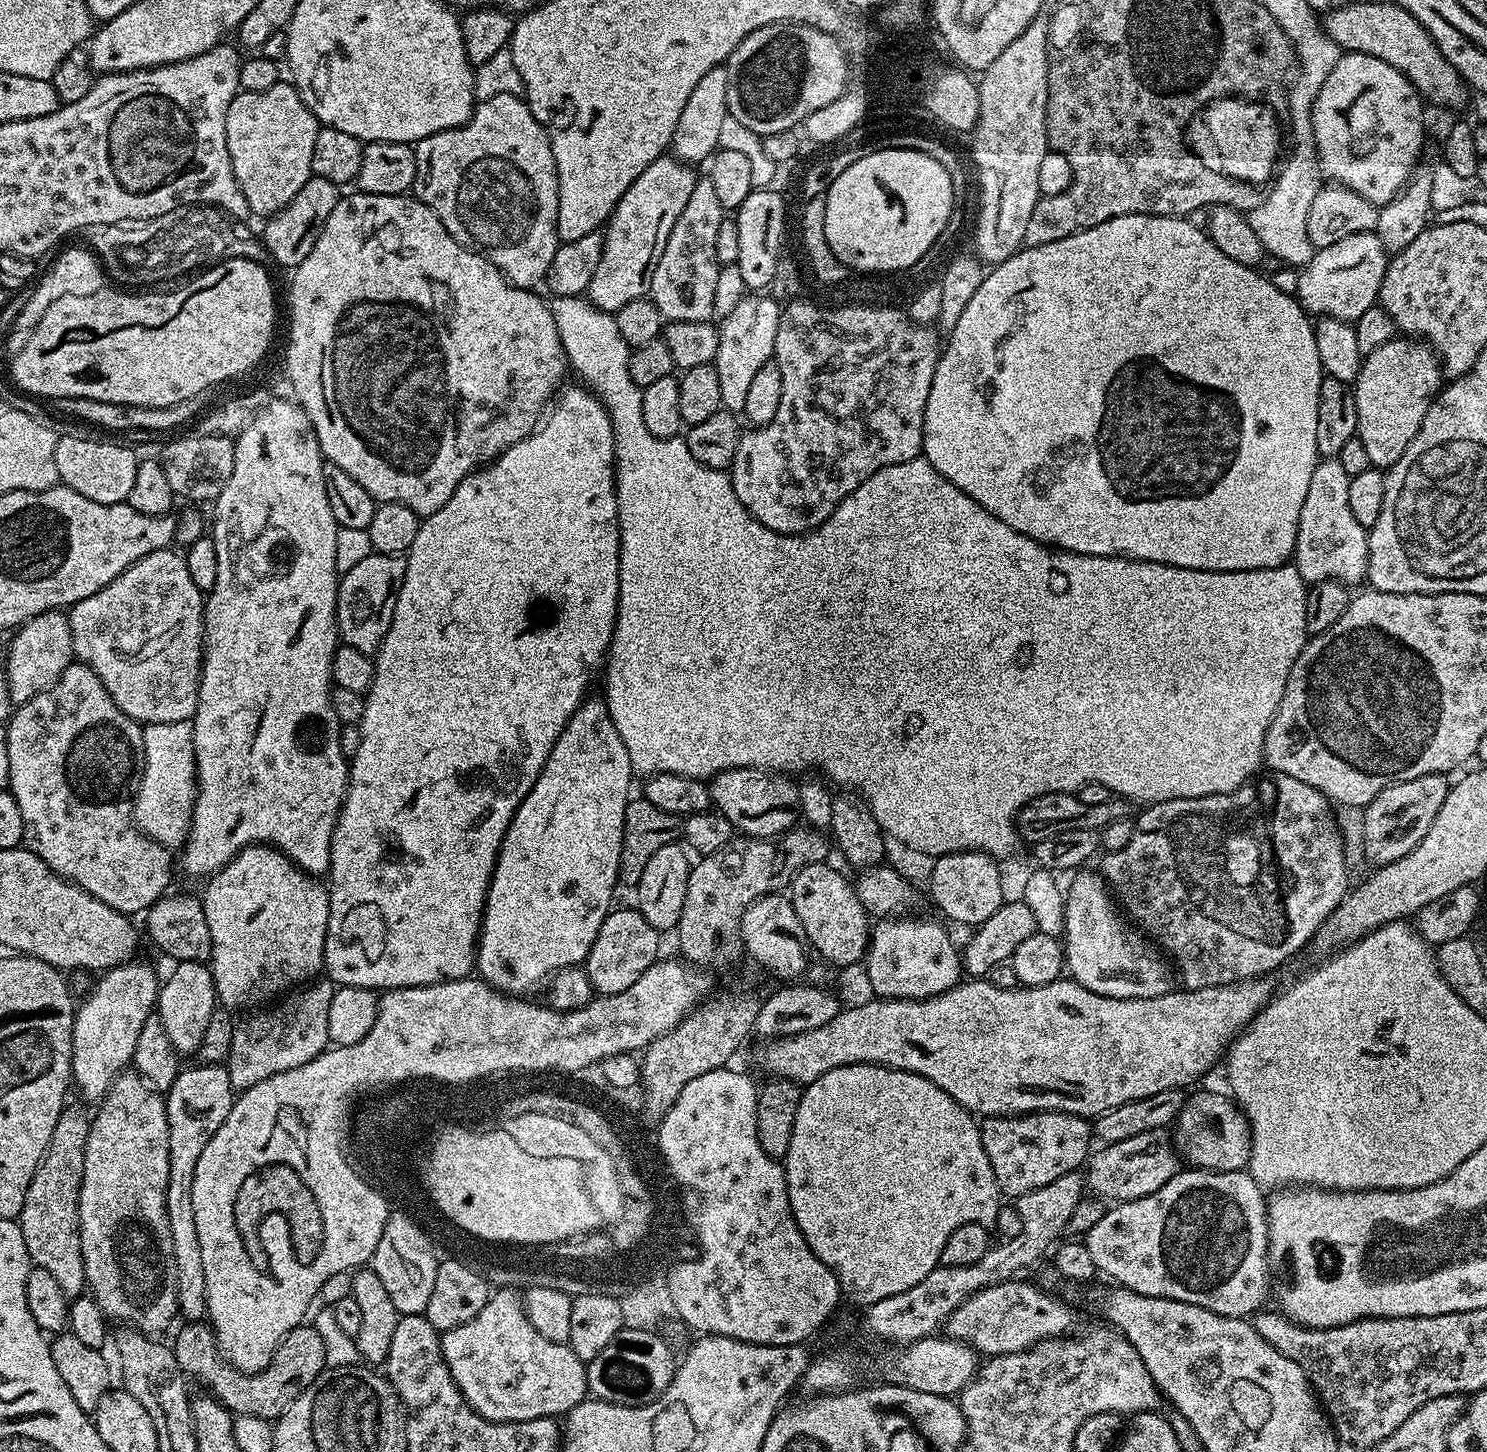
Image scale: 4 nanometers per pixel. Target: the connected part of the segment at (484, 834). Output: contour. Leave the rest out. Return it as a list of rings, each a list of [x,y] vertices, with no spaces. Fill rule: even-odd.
[[[564,386],[564,387],[561,387],[561,388],[560,388],[560,389],[559,389],[559,392],[558,392],[558,395],[557,395],[557,396],[556,396],[556,397],[555,397],[555,400],[554,400],[554,403],[553,403],[553,404],[552,404],[552,405],[551,405],[551,408],[552,408],[552,407],[553,407],[553,408],[552,408],[552,413],[550,413],[550,412],[551,412],[551,408],[550,408],[550,411],[549,411],[549,412],[548,412],[548,413],[547,413],[547,415],[545,415],[545,416],[544,416],[544,417],[543,417],[543,420],[542,420],[542,423],[541,423],[541,424],[540,424],[540,425],[539,425],[539,427],[537,427],[537,429],[536,429],[536,431],[534,431],[534,432],[531,432],[531,434],[530,434],[530,435],[529,435],[529,436],[527,436],[527,437],[526,437],[526,438],[522,438],[522,442],[514,442],[514,446],[510,446],[510,447],[509,447],[509,448],[508,448],[508,449],[507,449],[507,450],[506,450],[506,451],[504,451],[504,453],[503,453],[503,454],[501,454],[501,456],[499,456],[499,458],[497,458],[497,459],[496,459],[496,460],[494,460],[494,461],[492,461],[492,463],[491,463],[491,464],[486,464],[486,465],[484,465],[484,467],[483,467],[483,468],[478,468],[478,469],[476,469],[476,471],[475,471],[475,472],[471,472],[471,474],[469,474],[469,476],[468,476],[468,477],[466,477],[466,478],[465,478],[465,480],[464,480],[464,481],[462,481],[462,483],[461,483],[461,484],[460,484],[460,485],[459,485],[459,486],[458,486],[458,490],[454,490],[454,494],[450,494],[450,502],[446,502],[446,506],[442,506],[442,510],[438,510],[438,511],[437,511],[437,512],[435,512],[435,513],[434,513],[434,514],[430,514],[430,515],[429,515],[429,516],[426,516],[426,517],[423,517],[423,519],[421,519],[421,521],[420,521],[420,529],[419,529],[419,530],[418,530],[418,535],[417,535],[417,536],[415,536],[415,537],[414,537],[414,546],[410,546],[410,550],[409,550],[409,551],[408,551],[408,552],[407,552],[407,553],[406,553],[406,574],[405,574],[405,575],[404,575],[404,577],[403,577],[403,578],[402,578],[402,590],[398,590],[398,598],[397,598],[397,599],[396,599],[396,605],[395,605],[395,606],[394,606],[394,618],[390,618],[390,630],[386,630],[386,638],[385,638],[385,639],[384,639],[384,641],[383,641],[383,642],[382,642],[382,646],[381,646],[381,647],[380,647],[380,648],[379,648],[379,650],[377,650],[377,652],[376,652],[376,653],[374,653],[374,663],[375,663],[375,668],[374,668],[374,670],[373,670],[373,680],[372,680],[372,684],[371,684],[371,685],[370,685],[370,686],[369,686],[369,688],[368,688],[368,691],[367,691],[367,693],[366,693],[366,695],[365,695],[365,696],[364,696],[364,713],[363,713],[363,714],[362,714],[362,718],[361,718],[361,719],[360,719],[360,723],[359,723],[359,725],[358,725],[358,727],[359,727],[359,729],[360,729],[360,741],[359,741],[359,742],[358,742],[358,750],[357,750],[357,751],[356,751],[356,752],[355,752],[355,753],[354,753],[354,755],[353,755],[353,756],[352,756],[352,757],[351,757],[351,758],[350,758],[350,763],[349,763],[349,766],[348,766],[348,792],[347,792],[347,793],[346,793],[346,795],[345,795],[345,796],[344,796],[344,805],[343,805],[343,806],[341,806],[341,808],[340,808],[340,817],[339,817],[339,818],[338,818],[338,822],[337,822],[337,823],[336,823],[336,829],[335,829],[335,830],[334,830],[334,834],[333,834],[333,835],[332,835],[332,853],[331,853],[331,854],[330,854],[330,877],[331,877],[331,876],[332,876],[332,884],[331,884],[331,883],[330,883],[330,887],[329,887],[329,888],[328,888],[328,929],[327,929],[327,930],[326,930],[326,946],[325,946],[325,947],[324,947],[324,967],[323,967],[323,971],[324,971],[324,972],[325,972],[325,973],[326,973],[326,976],[327,976],[327,979],[329,979],[329,980],[331,980],[331,981],[333,981],[333,982],[335,982],[335,983],[336,983],[336,984],[337,984],[337,985],[340,985],[340,986],[347,986],[347,987],[350,987],[350,988],[371,988],[371,989],[373,989],[373,990],[387,990],[387,989],[390,989],[390,988],[409,988],[409,987],[410,987],[410,986],[426,986],[426,985],[427,985],[427,984],[441,984],[441,983],[442,983],[442,982],[446,982],[446,981],[447,981],[447,980],[463,980],[463,979],[465,979],[465,977],[467,977],[467,976],[468,976],[468,975],[469,975],[469,973],[471,973],[471,972],[472,972],[472,971],[473,971],[473,968],[474,968],[474,965],[475,965],[475,962],[476,962],[476,946],[477,946],[477,943],[478,943],[478,941],[479,941],[479,938],[480,938],[480,924],[481,924],[481,923],[482,923],[482,921],[484,921],[484,903],[485,903],[485,902],[486,902],[486,898],[487,898],[487,897],[488,897],[488,887],[489,887],[489,886],[490,886],[490,882],[491,882],[491,881],[492,881],[492,872],[493,872],[493,871],[494,871],[494,869],[496,869],[496,859],[497,859],[497,858],[498,858],[498,854],[499,854],[499,853],[500,853],[500,847],[501,847],[501,846],[502,846],[502,838],[503,838],[503,837],[504,837],[504,835],[505,835],[505,834],[506,834],[506,830],[507,830],[507,829],[508,829],[508,827],[509,827],[509,826],[510,826],[510,822],[511,822],[511,821],[512,821],[512,819],[513,819],[513,818],[514,818],[514,814],[515,814],[515,813],[516,813],[516,811],[517,811],[517,810],[518,810],[518,806],[519,806],[519,805],[520,805],[520,803],[521,803],[521,802],[522,802],[522,798],[526,798],[526,794],[530,794],[530,790],[531,790],[531,789],[532,789],[532,787],[533,787],[533,786],[534,786],[534,782],[535,782],[535,781],[536,781],[536,779],[537,779],[537,778],[538,778],[538,774],[539,774],[539,773],[540,773],[540,771],[541,771],[541,770],[542,770],[542,766],[543,766],[543,765],[544,765],[544,763],[545,763],[545,762],[546,762],[546,758],[550,758],[550,754],[551,754],[551,753],[552,753],[552,747],[553,747],[553,746],[554,746],[554,742],[558,742],[558,738],[559,738],[559,737],[560,737],[560,735],[561,735],[561,734],[562,734],[562,730],[563,730],[563,729],[564,729],[564,727],[565,727],[565,726],[566,726],[566,722],[570,722],[570,718],[571,718],[571,717],[572,717],[572,716],[573,716],[573,714],[575,714],[575,713],[576,713],[576,711],[577,711],[577,710],[578,710],[578,706],[579,706],[579,705],[580,705],[580,703],[582,703],[582,702],[583,702],[583,700],[584,700],[584,699],[585,699],[585,698],[586,698],[586,697],[587,697],[587,696],[588,696],[588,695],[589,695],[589,692],[588,692],[588,687],[590,687],[590,686],[591,686],[591,684],[592,684],[592,675],[594,675],[594,674],[595,674],[595,672],[596,672],[596,671],[598,671],[598,672],[597,672],[597,673],[599,673],[599,672],[600,672],[600,671],[601,671],[601,668],[602,668],[602,665],[603,665],[603,664],[604,664],[604,663],[605,663],[605,660],[606,660],[606,657],[607,657],[607,655],[608,655],[608,648],[609,648],[609,646],[611,646],[611,645],[612,645],[612,635],[613,635],[613,634],[614,634],[614,626],[615,626],[615,625],[616,625],[616,599],[617,599],[617,598],[618,598],[618,558],[619,558],[619,557],[620,557],[620,531],[619,531],[619,530],[618,530],[618,502],[617,502],[617,501],[616,501],[616,469],[615,469],[615,467],[614,467],[614,465],[615,465],[615,462],[616,462],[616,459],[615,459],[615,458],[614,458],[614,430],[613,430],[613,429],[612,429],[612,423],[611,423],[611,422],[610,422],[610,418],[609,418],[609,417],[608,417],[608,412],[607,412],[607,410],[605,410],[605,409],[604,409],[604,408],[603,408],[603,407],[602,407],[602,406],[601,406],[601,405],[600,405],[600,399],[598,399],[598,398],[597,398],[597,397],[596,397],[596,396],[593,396],[593,395],[592,395],[592,393],[591,393],[591,391],[589,391],[589,389],[588,389],[588,388],[587,388],[587,387],[584,387],[584,386],[579,386],[579,387],[580,387],[580,388],[567,388],[567,386]]]

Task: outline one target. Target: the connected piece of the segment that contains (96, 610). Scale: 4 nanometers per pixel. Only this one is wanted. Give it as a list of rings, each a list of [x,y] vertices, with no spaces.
[[[171,547],[162,549],[158,554],[160,560],[160,580],[128,580],[129,578],[121,578],[110,582],[110,586],[102,586],[102,590],[98,590],[98,594],[90,594],[90,598],[82,598],[82,602],[73,604],[67,613],[70,622],[70,634],[72,635],[72,655],[77,661],[86,666],[90,666],[90,670],[94,670],[94,674],[98,674],[98,678],[102,682],[102,686],[106,686],[106,690],[114,698],[114,702],[118,702],[118,710],[122,710],[130,718],[134,718],[141,726],[145,724],[161,724],[162,722],[182,722],[183,720],[191,721],[192,716],[196,713],[196,703],[198,702],[198,686],[200,685],[200,666],[204,663],[204,601],[205,593],[198,590],[198,586],[194,586],[194,578],[190,578],[190,570],[186,570],[186,562],[183,555],[178,551],[172,552]]]

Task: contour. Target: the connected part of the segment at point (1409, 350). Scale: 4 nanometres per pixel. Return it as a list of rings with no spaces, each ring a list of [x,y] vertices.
[[[1393,338],[1378,350],[1374,350],[1360,361],[1360,373],[1354,382],[1356,405],[1358,406],[1358,426],[1356,435],[1362,446],[1366,446],[1366,455],[1370,457],[1372,467],[1387,470],[1406,454],[1406,446],[1414,442],[1414,434],[1422,426],[1422,418],[1426,418],[1426,410],[1436,398],[1442,387],[1442,369],[1440,357],[1432,351],[1427,343],[1416,338]]]

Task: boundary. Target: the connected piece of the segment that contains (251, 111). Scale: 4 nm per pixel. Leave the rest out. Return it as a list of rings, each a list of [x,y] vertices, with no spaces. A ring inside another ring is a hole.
[[[292,82],[275,84],[270,90],[241,90],[236,93],[234,102],[230,102],[230,110],[226,110],[226,150],[230,150],[230,166],[234,166],[234,178],[238,178],[242,194],[246,194],[253,217],[267,218],[281,212],[312,176],[314,138],[320,133],[321,125],[308,108],[308,100],[300,95],[301,89]]]

